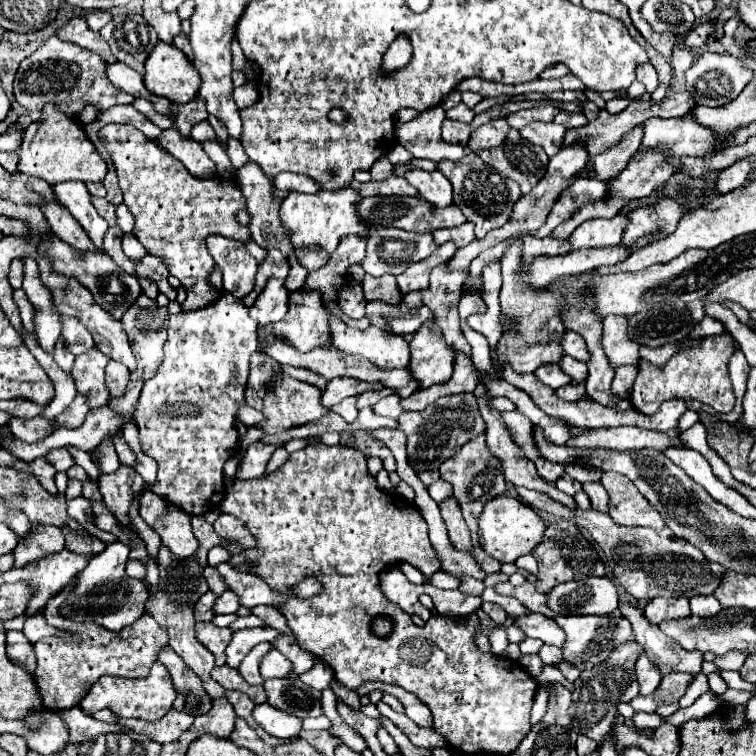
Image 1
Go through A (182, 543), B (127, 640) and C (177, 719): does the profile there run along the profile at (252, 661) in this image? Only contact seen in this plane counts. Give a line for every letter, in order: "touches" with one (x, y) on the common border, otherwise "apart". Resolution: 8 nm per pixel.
A: apart
B: apart
C: apart

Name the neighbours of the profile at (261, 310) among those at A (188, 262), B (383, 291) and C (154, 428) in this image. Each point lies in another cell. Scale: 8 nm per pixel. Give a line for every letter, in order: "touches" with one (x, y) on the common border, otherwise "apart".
A: apart
B: apart
C: touches (252, 317)

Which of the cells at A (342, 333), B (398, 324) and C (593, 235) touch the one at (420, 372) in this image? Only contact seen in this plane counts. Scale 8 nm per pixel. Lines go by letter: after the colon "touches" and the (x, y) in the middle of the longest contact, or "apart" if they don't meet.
A: touches (409, 355)
B: touches (421, 324)
C: apart

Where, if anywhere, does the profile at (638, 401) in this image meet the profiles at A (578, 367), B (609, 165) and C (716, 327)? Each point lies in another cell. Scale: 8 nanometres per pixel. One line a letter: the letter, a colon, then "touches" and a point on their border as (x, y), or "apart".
A: apart
B: apart
C: touches (714, 335)

